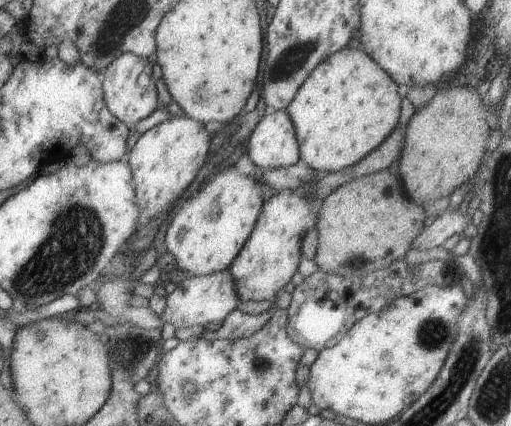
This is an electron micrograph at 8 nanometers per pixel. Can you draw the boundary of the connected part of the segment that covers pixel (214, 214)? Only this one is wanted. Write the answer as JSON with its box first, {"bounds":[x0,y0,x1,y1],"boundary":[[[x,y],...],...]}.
{"bounds":[163,165,263,275],"boundary":[[[234,165],[227,166],[221,171],[209,175],[209,178],[200,183],[199,189],[194,191],[189,199],[183,202],[181,208],[173,215],[165,232],[163,245],[171,253],[179,269],[189,275],[211,275],[226,269],[232,259],[239,253],[249,237],[263,201],[259,191],[255,188],[252,176],[239,173]]]}

